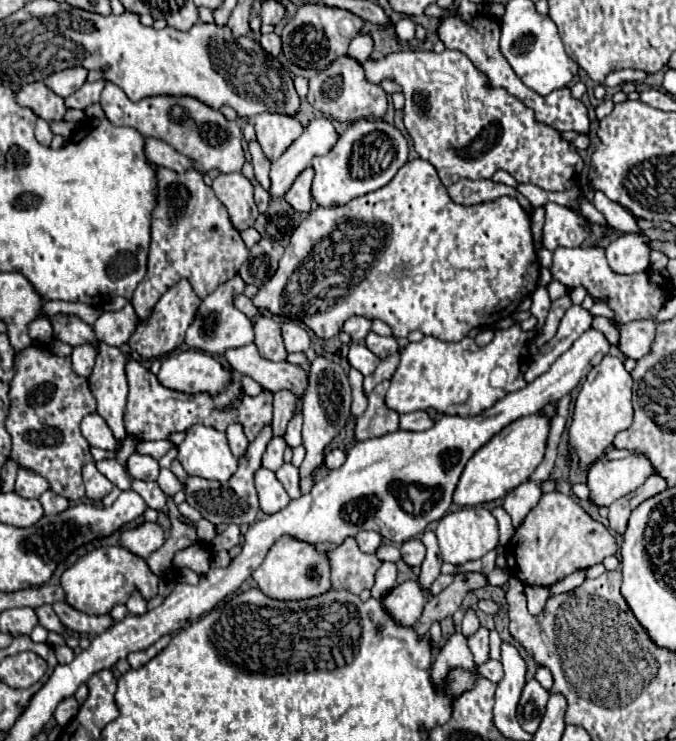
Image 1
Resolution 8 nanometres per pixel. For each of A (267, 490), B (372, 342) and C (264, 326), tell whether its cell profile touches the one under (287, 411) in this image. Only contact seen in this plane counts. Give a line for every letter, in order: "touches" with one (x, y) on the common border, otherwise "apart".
A: apart
B: apart
C: apart

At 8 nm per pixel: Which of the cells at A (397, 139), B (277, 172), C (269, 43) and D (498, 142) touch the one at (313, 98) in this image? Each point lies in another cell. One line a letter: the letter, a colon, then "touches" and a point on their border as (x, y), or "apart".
A: touches (365, 118)
B: touches (327, 116)
C: apart
D: touches (366, 77)

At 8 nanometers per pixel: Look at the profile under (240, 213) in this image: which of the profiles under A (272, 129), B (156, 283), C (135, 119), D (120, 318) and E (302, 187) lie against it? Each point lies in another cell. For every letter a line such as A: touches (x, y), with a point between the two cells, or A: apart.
A: apart
B: touches (226, 210)
C: touches (231, 171)
D: apart
E: apart

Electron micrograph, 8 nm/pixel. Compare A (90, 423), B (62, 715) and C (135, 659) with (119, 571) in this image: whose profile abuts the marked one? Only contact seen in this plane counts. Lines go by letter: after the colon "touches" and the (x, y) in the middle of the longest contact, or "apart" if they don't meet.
A: apart
B: apart
C: apart

